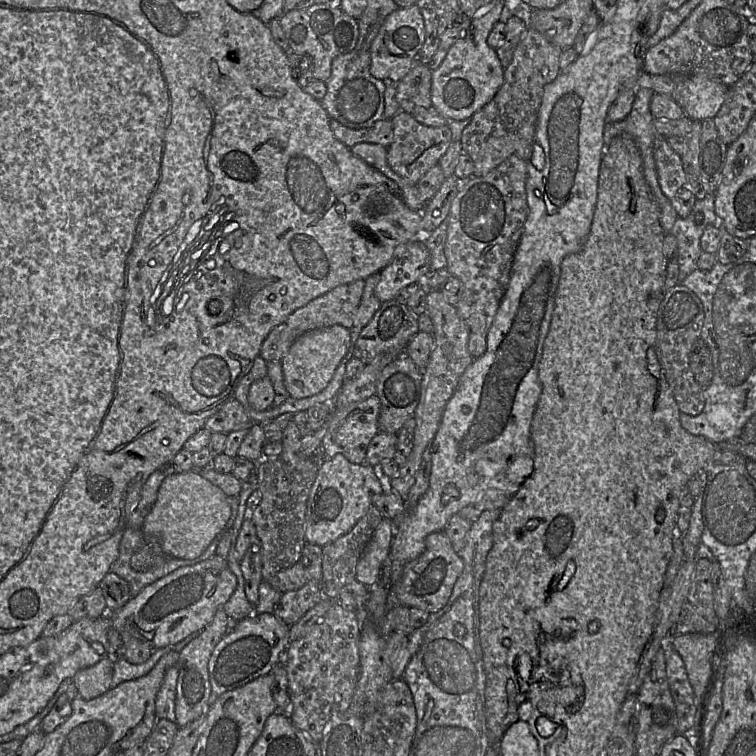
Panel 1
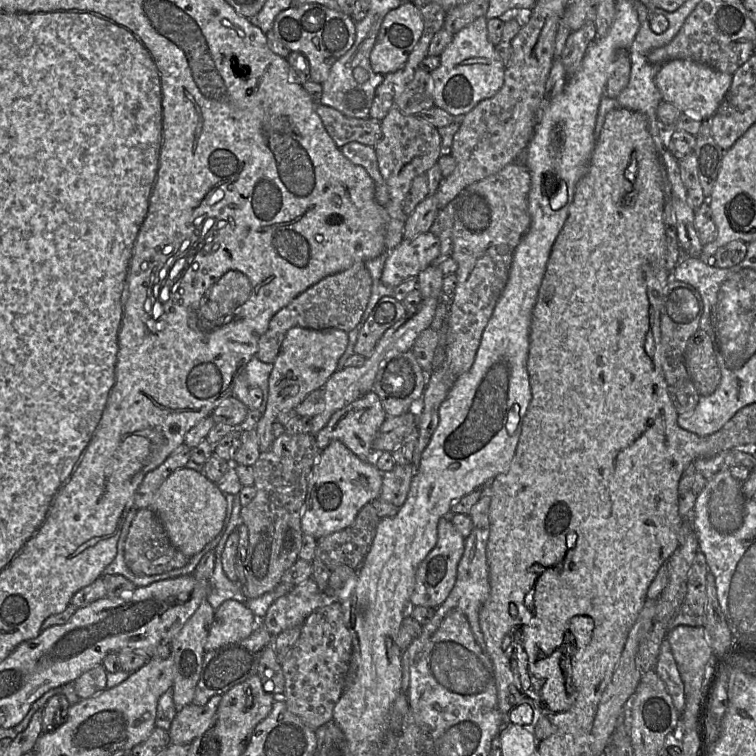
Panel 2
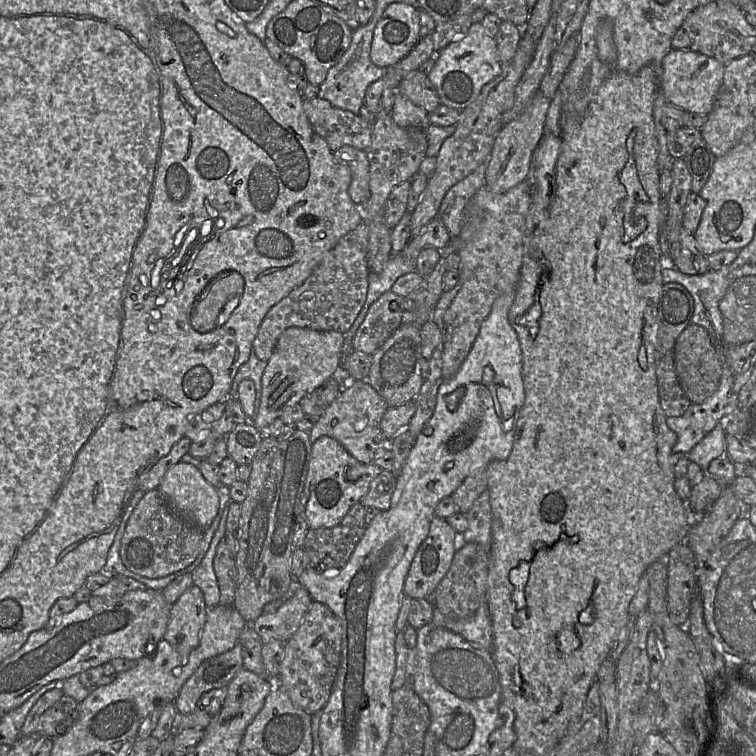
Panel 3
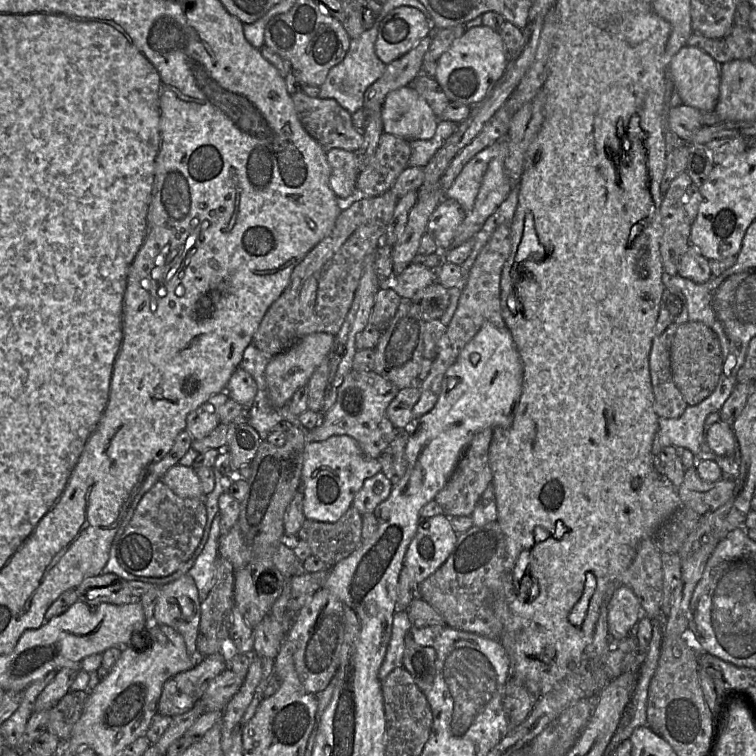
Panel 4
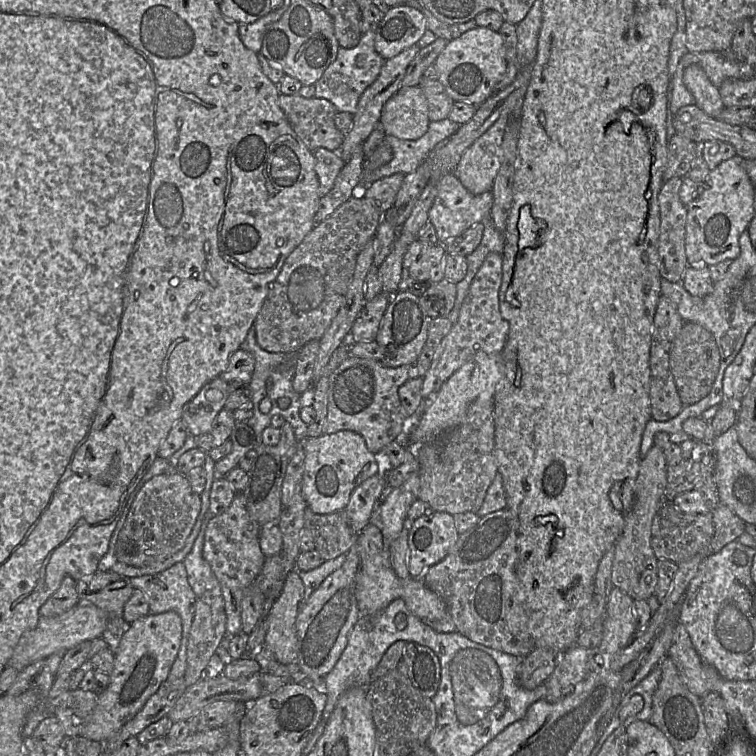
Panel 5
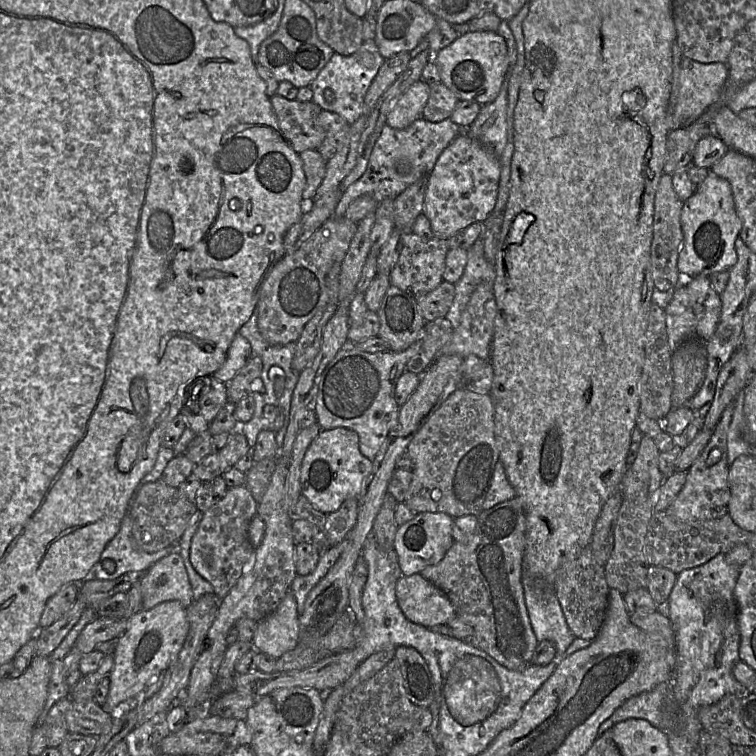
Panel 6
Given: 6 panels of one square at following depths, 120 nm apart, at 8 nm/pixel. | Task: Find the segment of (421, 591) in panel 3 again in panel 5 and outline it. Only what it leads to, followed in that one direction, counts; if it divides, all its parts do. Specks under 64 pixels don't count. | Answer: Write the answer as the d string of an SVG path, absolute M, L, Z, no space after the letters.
M431 511L411 521L408 534L410 575L421 578L429 567L446 557L459 535L454 515L448 512Z

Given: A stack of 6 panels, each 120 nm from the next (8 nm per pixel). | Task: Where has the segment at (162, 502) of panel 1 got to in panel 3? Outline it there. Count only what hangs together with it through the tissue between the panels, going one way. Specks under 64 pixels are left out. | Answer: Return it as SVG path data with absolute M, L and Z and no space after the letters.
M186 462L173 465L161 480L159 491L175 512L189 525L205 531L218 514L217 488L205 480L198 467Z

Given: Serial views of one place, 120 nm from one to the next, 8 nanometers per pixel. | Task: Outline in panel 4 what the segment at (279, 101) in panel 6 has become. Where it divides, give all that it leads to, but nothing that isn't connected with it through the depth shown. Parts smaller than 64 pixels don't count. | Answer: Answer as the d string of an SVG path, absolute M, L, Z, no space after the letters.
M303 92L291 96L304 129L325 152L333 148L359 151L363 144L362 131L353 126L351 114L335 99L312 98Z

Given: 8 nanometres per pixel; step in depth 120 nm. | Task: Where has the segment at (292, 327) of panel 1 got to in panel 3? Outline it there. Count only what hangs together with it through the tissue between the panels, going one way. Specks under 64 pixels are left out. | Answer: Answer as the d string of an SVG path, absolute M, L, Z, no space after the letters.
M362 221L325 254L302 285L293 289L270 308L252 343L252 351L257 358L267 362L274 352L280 335L290 327L336 331L342 334L349 331L361 312L368 294L368 244L369 227Z

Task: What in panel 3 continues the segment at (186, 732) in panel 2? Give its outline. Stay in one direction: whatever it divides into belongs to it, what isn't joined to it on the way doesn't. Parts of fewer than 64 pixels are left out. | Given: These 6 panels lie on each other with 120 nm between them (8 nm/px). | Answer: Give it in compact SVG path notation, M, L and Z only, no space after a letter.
M227 687L212 689L202 695L194 712L181 714L177 711L174 721L174 731L186 728L204 730L222 708L226 695Z

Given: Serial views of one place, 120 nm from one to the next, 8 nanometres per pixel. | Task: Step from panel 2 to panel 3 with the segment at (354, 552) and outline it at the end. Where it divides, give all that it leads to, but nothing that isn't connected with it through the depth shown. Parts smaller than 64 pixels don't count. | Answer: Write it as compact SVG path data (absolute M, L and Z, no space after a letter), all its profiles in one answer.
M357 502L337 526L310 529L303 547L309 554L310 566L316 568L327 557L338 563L338 567L334 570L345 566L368 526L366 507Z

